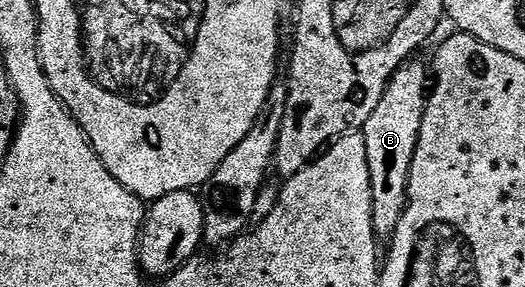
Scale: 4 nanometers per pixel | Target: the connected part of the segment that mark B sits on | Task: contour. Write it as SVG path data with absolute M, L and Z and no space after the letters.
M405 63L397 69L396 74L388 80L386 91L382 95L382 103L374 107L374 115L363 127L364 142L366 143L366 159L370 163L370 187L372 188L372 222L377 238L391 239L396 229L402 223L402 215L408 206L408 180L410 167L414 163L416 144L422 131L424 109L430 96L430 73L420 65Z

